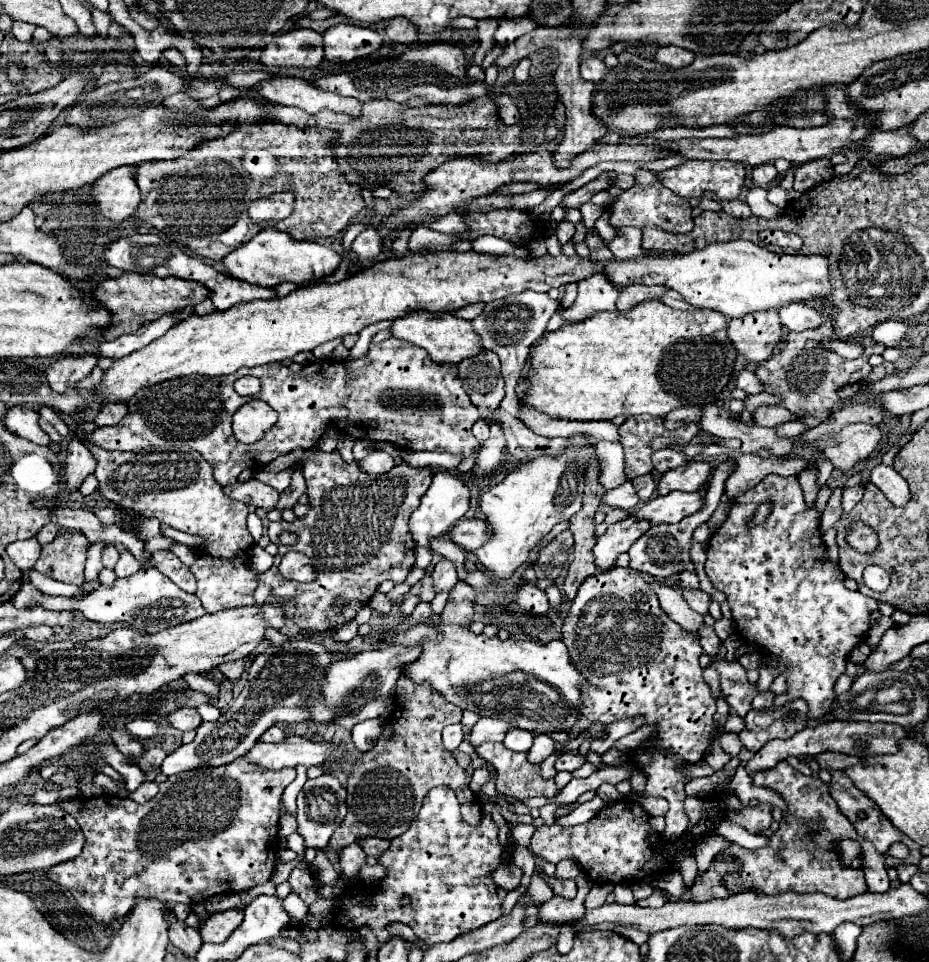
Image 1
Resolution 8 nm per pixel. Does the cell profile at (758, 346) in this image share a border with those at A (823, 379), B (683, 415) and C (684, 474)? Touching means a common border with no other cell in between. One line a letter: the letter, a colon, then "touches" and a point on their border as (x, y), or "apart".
A: touches (762, 361)
B: apart
C: apart

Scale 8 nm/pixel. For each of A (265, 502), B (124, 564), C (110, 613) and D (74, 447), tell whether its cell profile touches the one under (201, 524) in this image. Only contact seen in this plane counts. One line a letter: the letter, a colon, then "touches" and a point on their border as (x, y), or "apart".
A: touches (232, 497)
B: apart
C: touches (200, 602)
D: touches (96, 462)

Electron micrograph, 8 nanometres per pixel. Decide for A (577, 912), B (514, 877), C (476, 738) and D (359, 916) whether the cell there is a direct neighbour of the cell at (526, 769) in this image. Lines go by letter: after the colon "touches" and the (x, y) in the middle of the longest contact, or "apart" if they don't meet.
A: apart
B: apart
C: touches (487, 742)
D: apart

